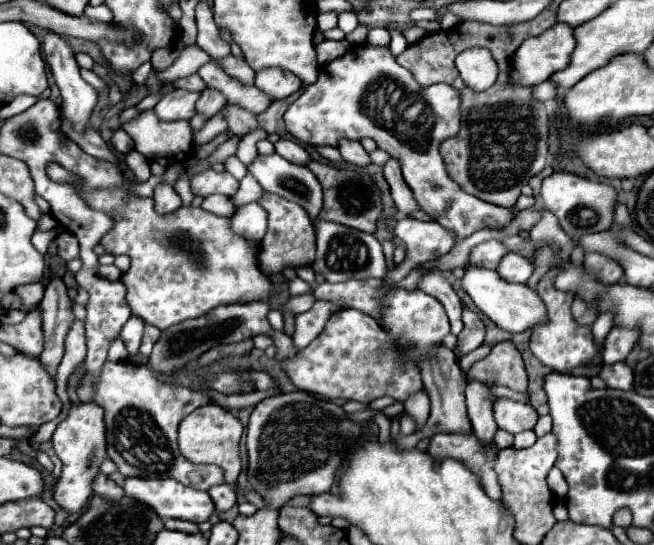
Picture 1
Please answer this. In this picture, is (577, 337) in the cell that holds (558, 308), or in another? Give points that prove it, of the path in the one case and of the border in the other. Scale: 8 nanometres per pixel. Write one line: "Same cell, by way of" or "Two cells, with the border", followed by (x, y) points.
Same cell, by way of (565, 329)

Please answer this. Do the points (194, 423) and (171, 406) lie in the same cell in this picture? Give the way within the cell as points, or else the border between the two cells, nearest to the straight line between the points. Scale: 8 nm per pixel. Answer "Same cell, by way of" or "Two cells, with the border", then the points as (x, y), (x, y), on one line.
Two cells, with the border (211, 402), (206, 406), (193, 410), (181, 422), (178, 429), (178, 445), (189, 462), (195, 464), (216, 464), (224, 468), (225, 478), (228, 483)

